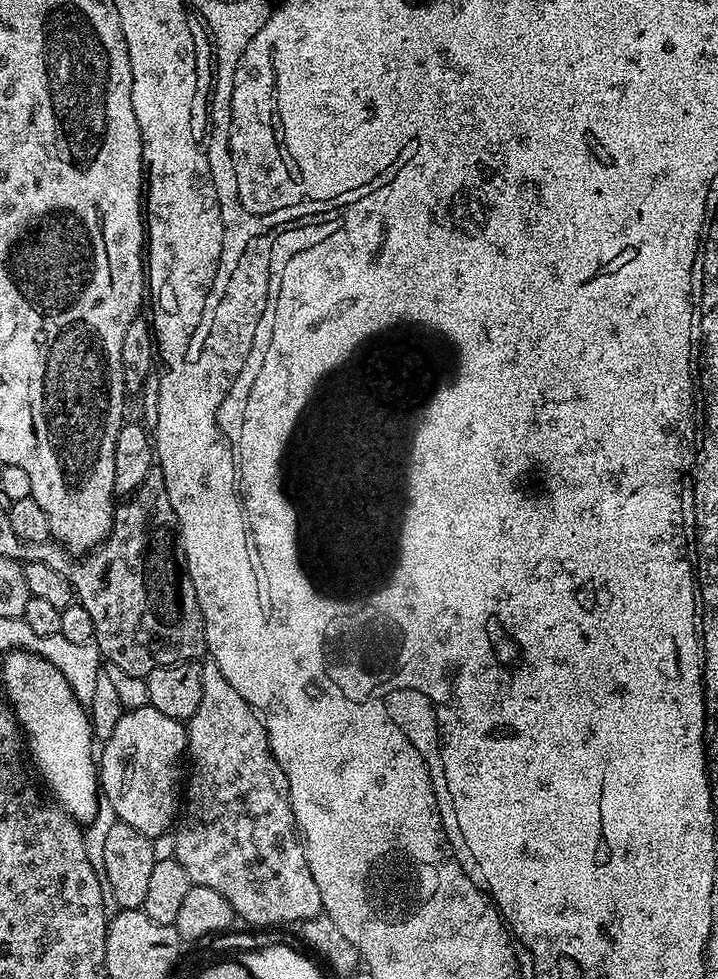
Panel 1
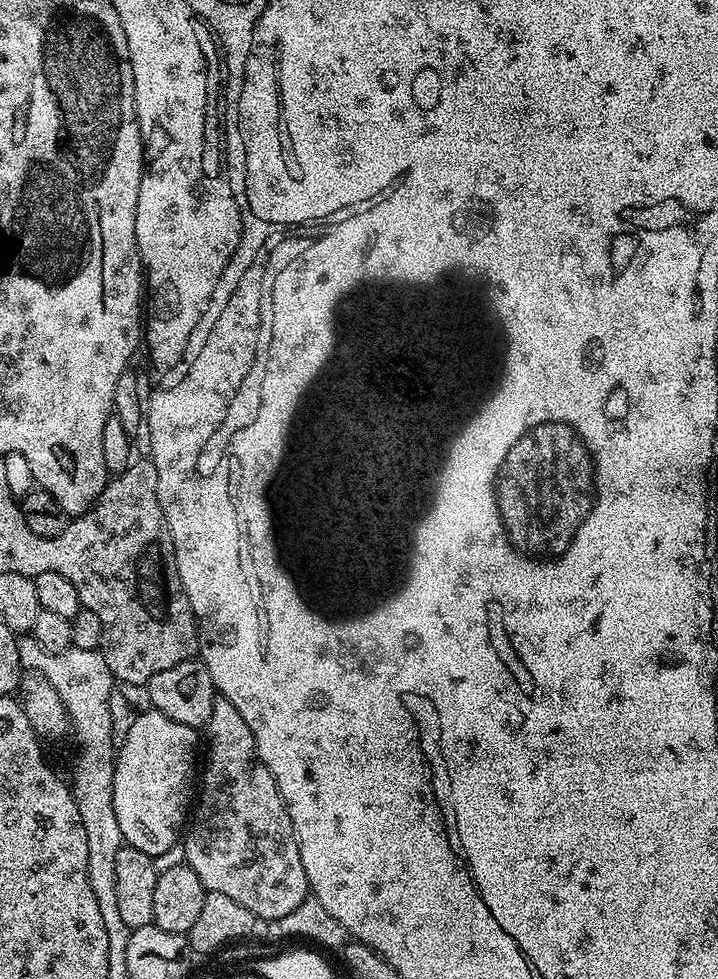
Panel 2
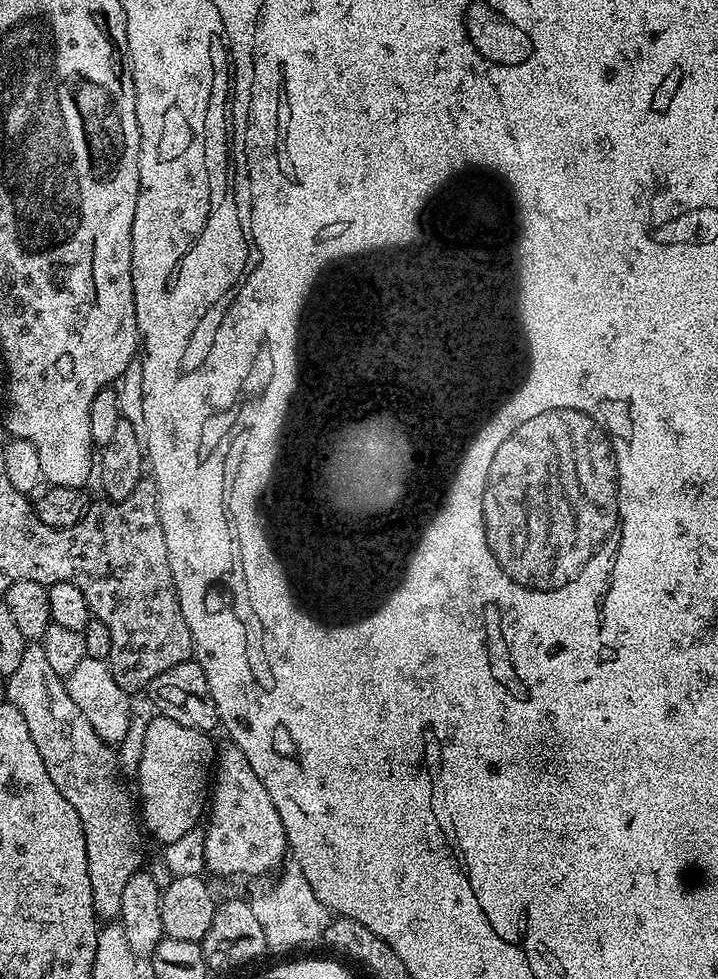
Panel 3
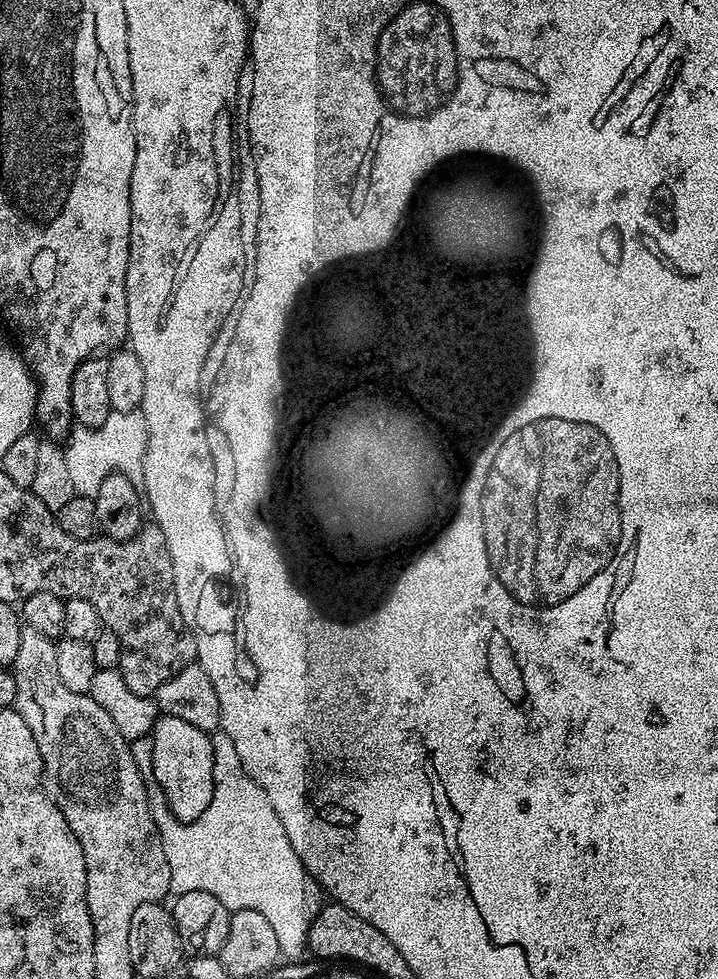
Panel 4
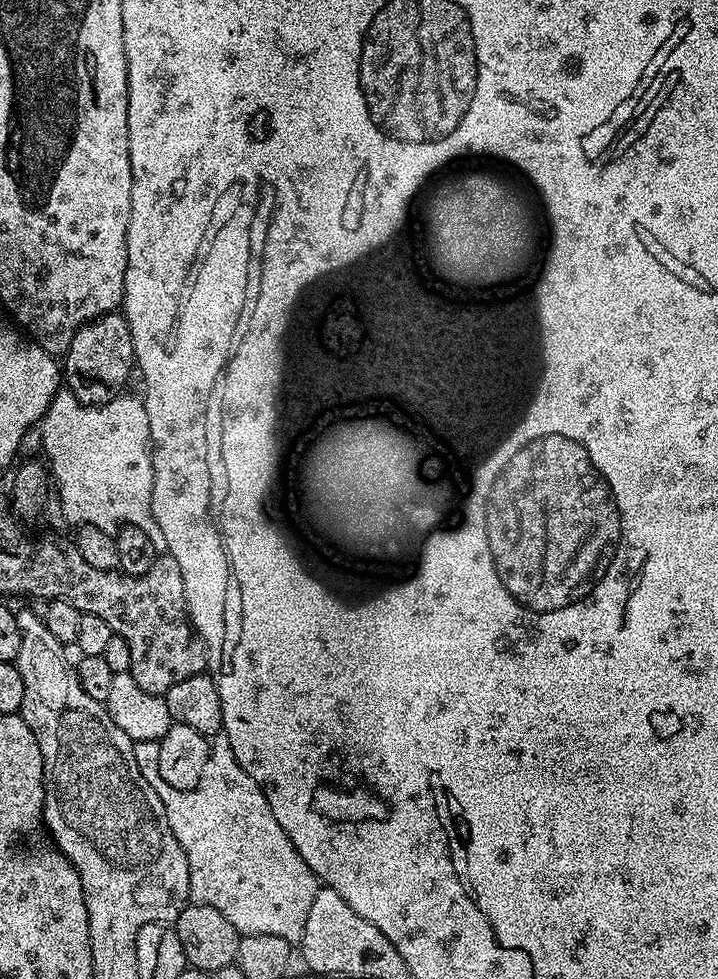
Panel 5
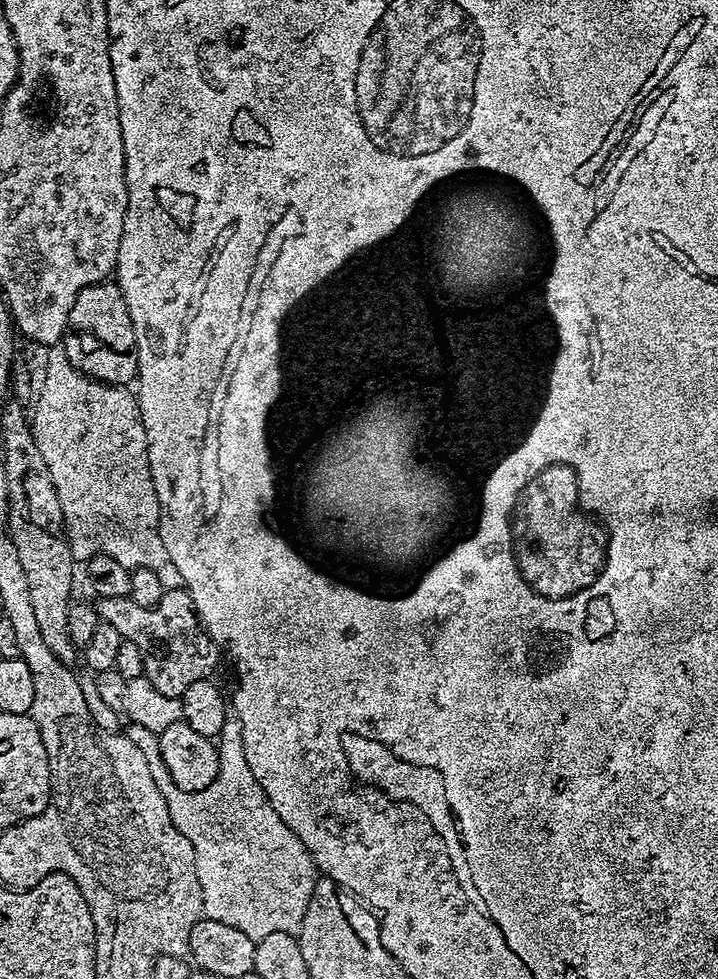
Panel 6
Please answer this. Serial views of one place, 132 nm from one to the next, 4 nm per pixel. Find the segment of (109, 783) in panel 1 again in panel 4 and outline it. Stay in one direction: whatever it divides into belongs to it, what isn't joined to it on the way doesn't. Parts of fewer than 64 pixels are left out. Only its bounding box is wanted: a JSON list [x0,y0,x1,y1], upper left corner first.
[150,715,214,824]

